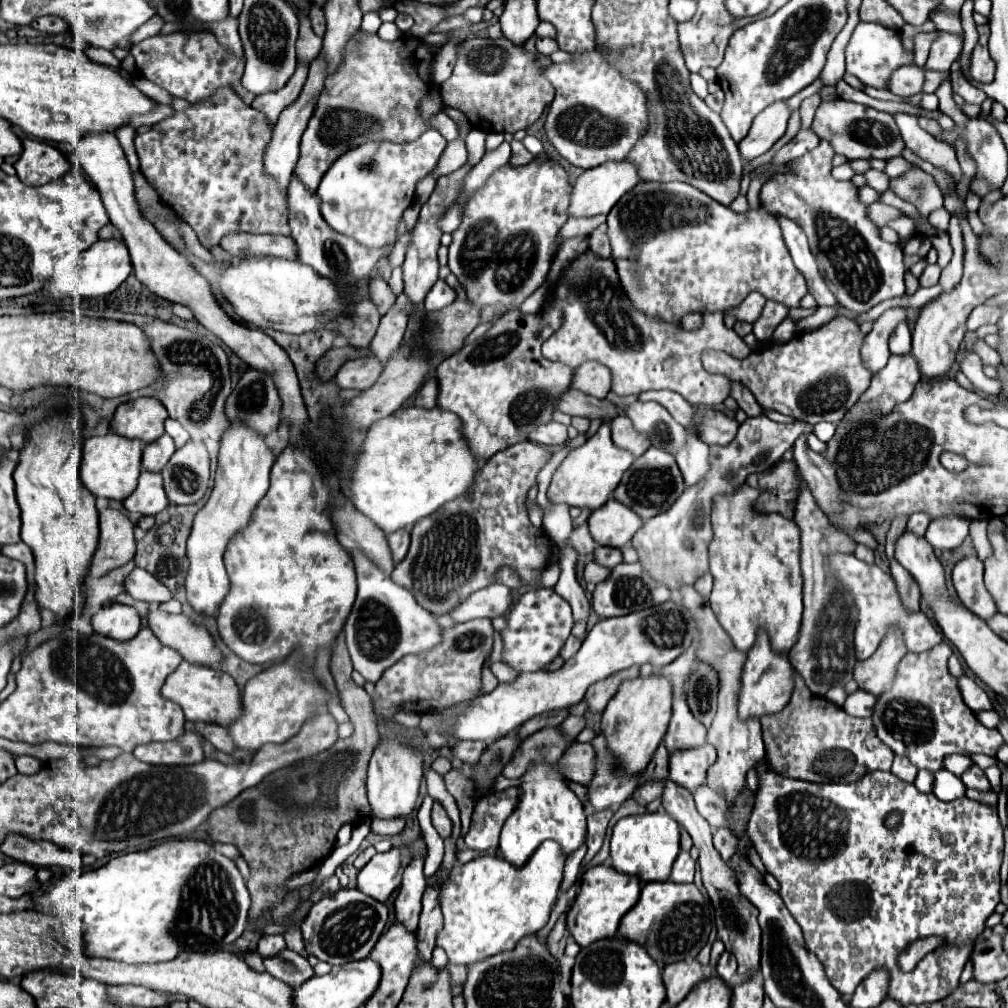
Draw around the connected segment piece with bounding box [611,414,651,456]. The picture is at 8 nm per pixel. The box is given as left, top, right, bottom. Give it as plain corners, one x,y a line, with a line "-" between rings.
625,414
611,420
611,438
619,448
633,452
633,456
641,456
651,446
649,436
637,432

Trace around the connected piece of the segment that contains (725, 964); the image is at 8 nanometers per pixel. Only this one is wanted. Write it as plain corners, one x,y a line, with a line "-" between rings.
723,952
721,958
719,958
719,964
717,964
717,974
719,974
719,978
723,982
731,984
733,976
737,974
737,960
735,960
735,956
731,956
729,952

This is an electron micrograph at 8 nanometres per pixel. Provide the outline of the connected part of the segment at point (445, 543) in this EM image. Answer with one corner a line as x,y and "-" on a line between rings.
529,440
491,456
465,496
447,502
415,524
411,548
405,560
391,572
395,584
407,588
425,610
443,616
471,592
489,586
495,570
501,566
515,568
525,582
537,580
549,564
549,550
547,536
529,522
525,496
537,484
537,472
551,456
547,448

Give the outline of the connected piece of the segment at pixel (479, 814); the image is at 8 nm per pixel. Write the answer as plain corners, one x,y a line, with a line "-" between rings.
515,786
483,796
471,816
471,828
465,836
467,848
477,852
495,852
499,846
499,832
515,810
517,798
519,790

